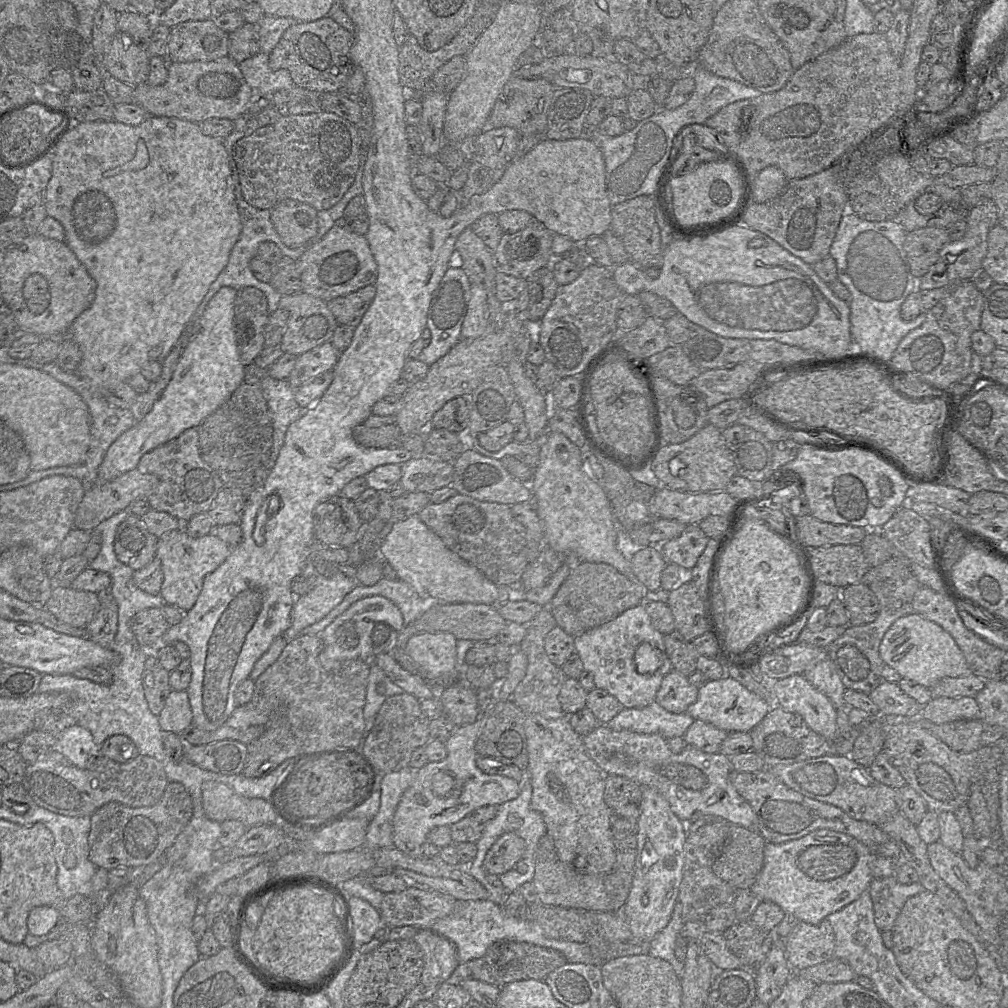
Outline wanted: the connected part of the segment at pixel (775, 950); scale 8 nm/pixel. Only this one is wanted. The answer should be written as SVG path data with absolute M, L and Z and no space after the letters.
M775 937L775 942L761 966L754 972L756 982L756 999L768 1006L781 993L785 983L792 974L783 948L783 940Z

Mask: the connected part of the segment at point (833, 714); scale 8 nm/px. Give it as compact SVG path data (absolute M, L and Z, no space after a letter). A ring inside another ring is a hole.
M803 674L771 682L773 704L799 714L809 728L824 738L838 738L837 709Z

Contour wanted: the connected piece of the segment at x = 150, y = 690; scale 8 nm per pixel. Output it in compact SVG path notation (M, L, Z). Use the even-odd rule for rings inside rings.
M154 653L148 654L142 672L144 697L153 715L158 716L172 690L168 683L169 672L159 663Z

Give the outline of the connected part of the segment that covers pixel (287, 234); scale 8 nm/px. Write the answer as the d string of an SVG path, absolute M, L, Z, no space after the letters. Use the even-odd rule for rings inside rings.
M284 199L271 209L270 218L282 242L289 248L296 248L316 235L317 214L318 211L309 204Z

